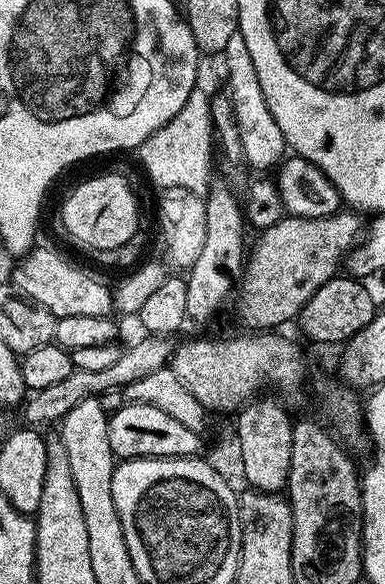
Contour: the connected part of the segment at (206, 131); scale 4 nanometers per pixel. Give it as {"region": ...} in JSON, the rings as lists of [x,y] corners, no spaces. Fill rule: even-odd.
{"region":[[[196,87],[185,99],[185,105],[165,127],[153,131],[145,143],[141,143],[137,150],[139,161],[143,164],[143,169],[147,172],[147,177],[153,184],[159,185],[160,190],[169,187],[185,187],[185,191],[193,191],[198,197],[206,198],[207,190],[213,184],[211,178],[211,149],[213,153],[213,142],[215,141],[215,128],[213,127],[213,115],[211,114],[211,97],[202,93],[202,88]]]}

